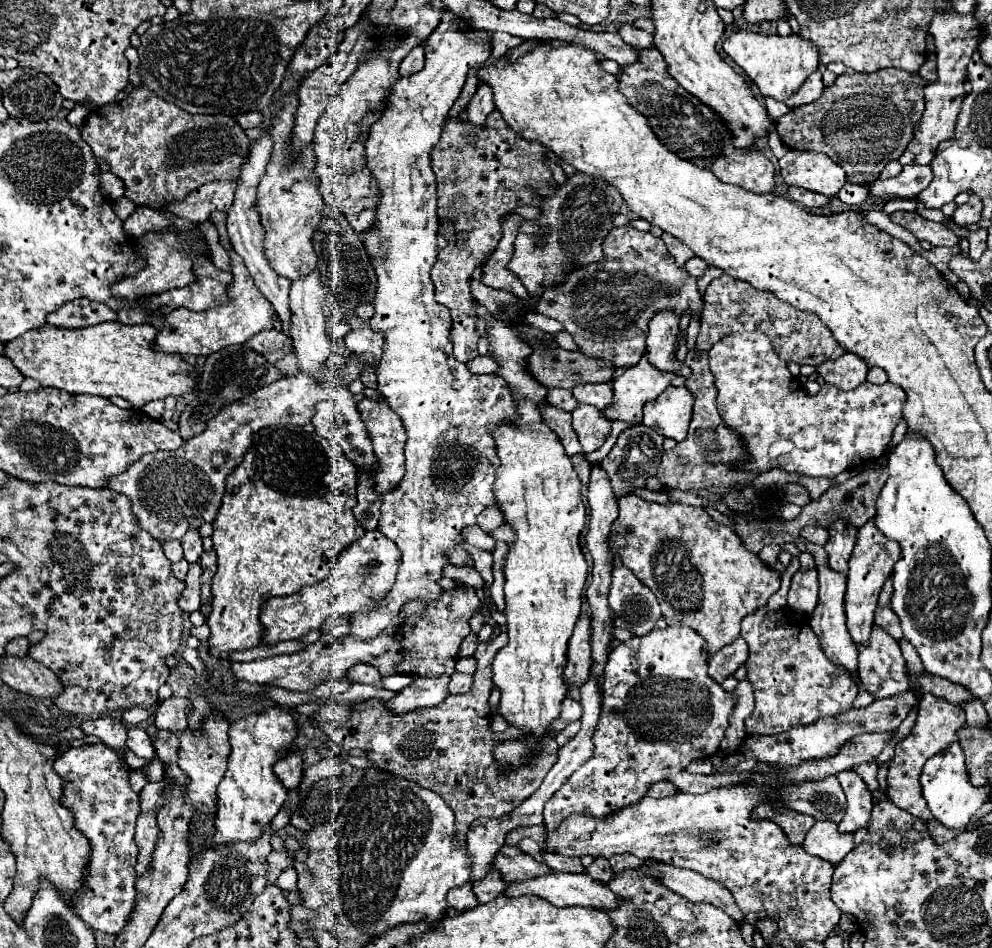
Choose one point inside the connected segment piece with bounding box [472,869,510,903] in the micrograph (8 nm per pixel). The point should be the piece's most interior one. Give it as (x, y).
(493, 885)

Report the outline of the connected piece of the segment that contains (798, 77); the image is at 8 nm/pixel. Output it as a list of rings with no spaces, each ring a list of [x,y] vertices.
[[[736,31],[732,33],[722,49],[744,69],[744,73],[758,85],[764,97],[772,97],[776,101],[790,99],[812,75],[818,71],[818,51],[816,47],[802,39],[800,35],[780,37],[776,33],[750,33],[750,31]]]

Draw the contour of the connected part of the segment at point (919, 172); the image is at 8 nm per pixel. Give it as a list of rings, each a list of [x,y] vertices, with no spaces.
[[[904,165],[902,173],[890,179],[876,179],[870,187],[874,197],[902,197],[914,199],[932,181],[932,171],[928,165]]]

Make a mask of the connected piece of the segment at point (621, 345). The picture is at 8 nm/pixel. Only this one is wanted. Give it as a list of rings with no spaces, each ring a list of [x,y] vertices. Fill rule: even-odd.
[[[630,225],[618,227],[604,237],[602,249],[604,257],[598,263],[582,265],[566,273],[560,285],[544,289],[532,309],[560,321],[584,355],[626,369],[646,351],[648,321],[652,313],[672,309],[678,315],[686,311],[694,315],[702,311],[702,297],[696,279],[676,267],[664,241],[652,233],[638,231]]]

